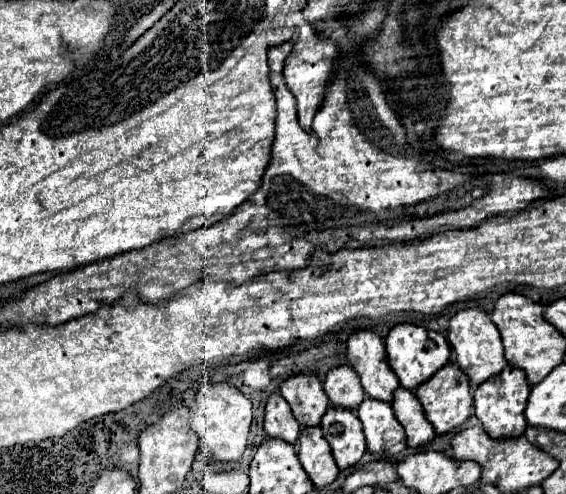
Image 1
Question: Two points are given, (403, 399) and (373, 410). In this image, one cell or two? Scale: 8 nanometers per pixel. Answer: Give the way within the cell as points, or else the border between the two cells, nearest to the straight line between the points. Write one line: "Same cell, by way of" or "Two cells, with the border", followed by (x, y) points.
Two cells, with the border (391, 403), (394, 414), (398, 419), (398, 422), (400, 422), (400, 424), (402, 424), (402, 426), (404, 427), (407, 447)

